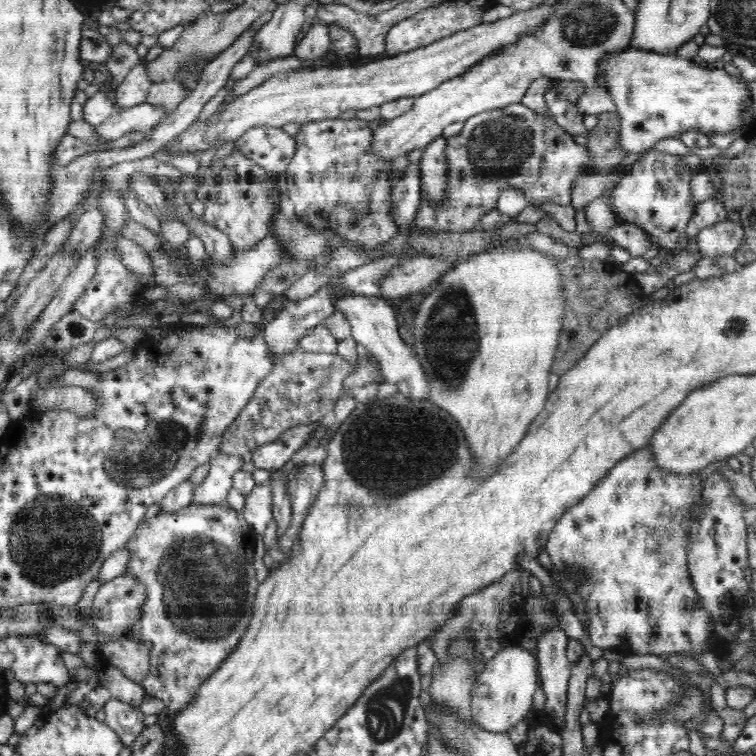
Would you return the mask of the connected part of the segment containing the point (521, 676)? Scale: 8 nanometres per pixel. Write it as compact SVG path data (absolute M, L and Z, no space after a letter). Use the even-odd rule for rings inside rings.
M515 643L510 644L506 648L500 649L490 659L490 662L486 663L484 670L478 674L475 684L486 684L488 694L478 696L474 691L472 700L470 700L473 721L484 730L507 733L530 712L532 696L540 685L536 657L534 653L530 653L524 647Z

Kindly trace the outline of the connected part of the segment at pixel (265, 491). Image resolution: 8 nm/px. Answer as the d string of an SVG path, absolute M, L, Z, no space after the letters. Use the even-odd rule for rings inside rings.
M272 481L257 484L250 494L245 496L244 508L240 511L254 533L262 535L266 526L273 520Z

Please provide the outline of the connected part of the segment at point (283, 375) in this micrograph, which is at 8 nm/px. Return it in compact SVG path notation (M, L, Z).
M296 348L294 352L282 354L280 362L274 366L274 370L260 381L252 398L224 432L217 452L230 456L241 456L244 452L253 451L257 447L278 440L290 428L315 424L324 419L334 410L336 401L343 391L344 380L354 372L354 368L356 368L355 362L346 361L338 354L306 352L300 350L300 348Z

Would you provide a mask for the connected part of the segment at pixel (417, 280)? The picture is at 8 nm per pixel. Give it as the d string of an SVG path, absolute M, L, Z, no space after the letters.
M436 255L406 258L402 264L394 266L390 274L382 280L380 297L396 299L418 293L419 290L438 281L446 272L464 261L464 259L448 261Z

